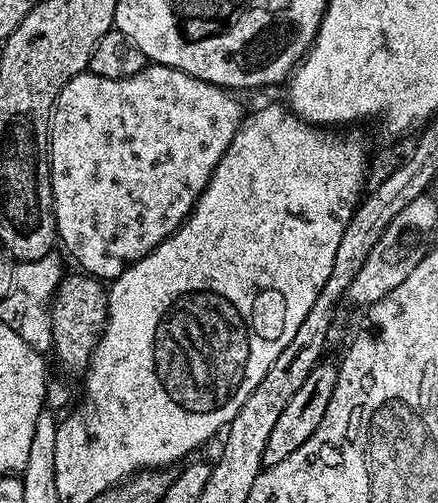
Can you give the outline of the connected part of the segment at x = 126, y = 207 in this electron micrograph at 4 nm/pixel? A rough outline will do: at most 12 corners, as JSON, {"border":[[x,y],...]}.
{"border":[[164,64],[61,90],[55,230],[110,282],[195,209],[243,122]]}

